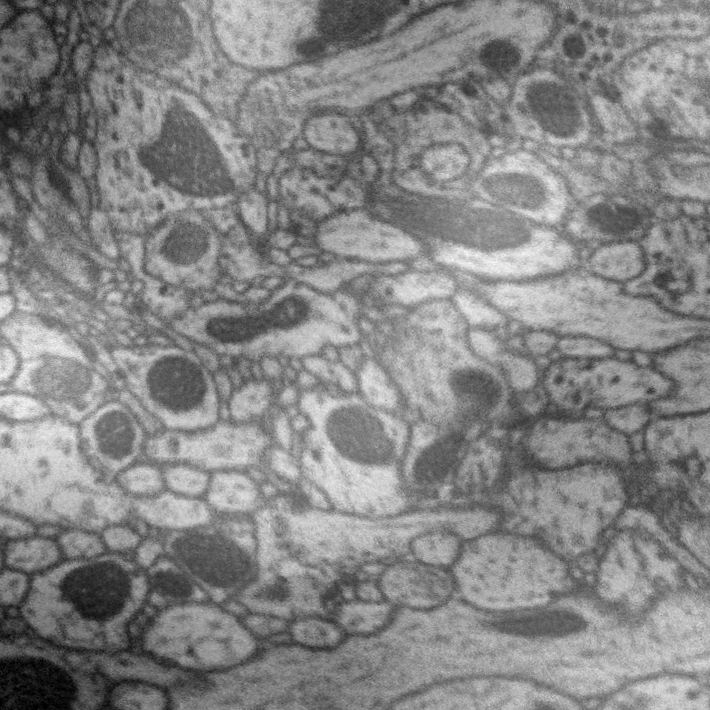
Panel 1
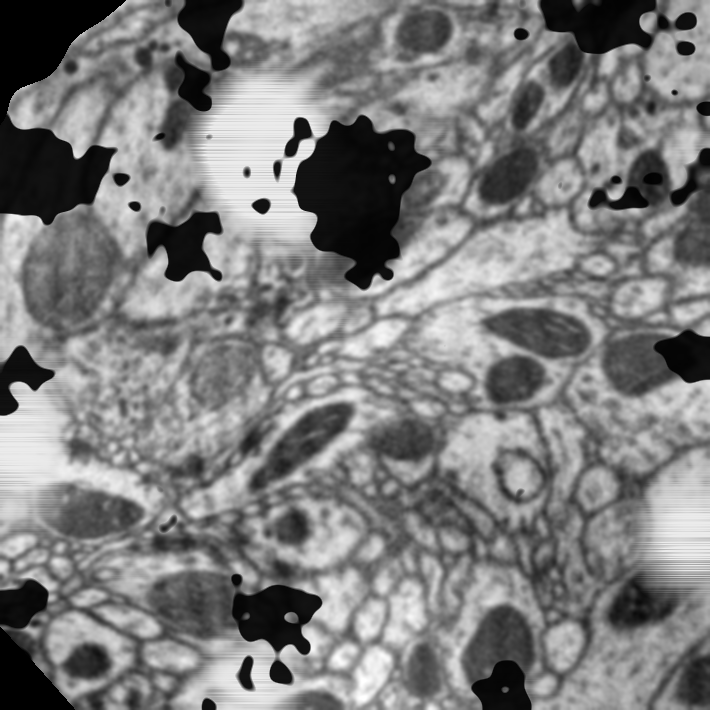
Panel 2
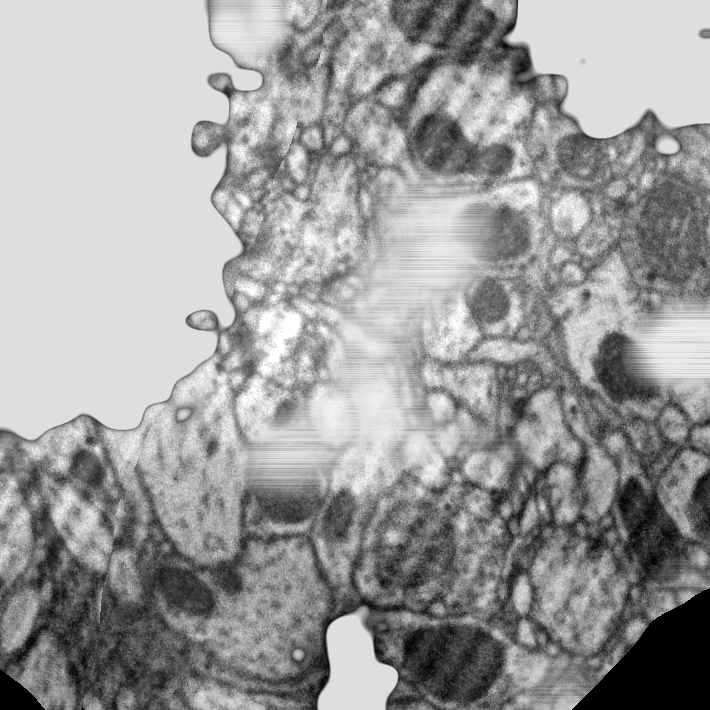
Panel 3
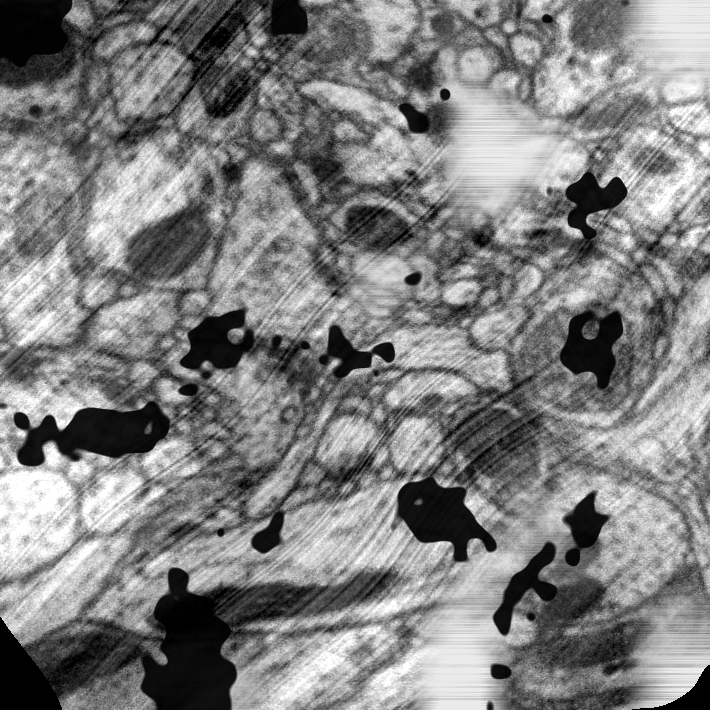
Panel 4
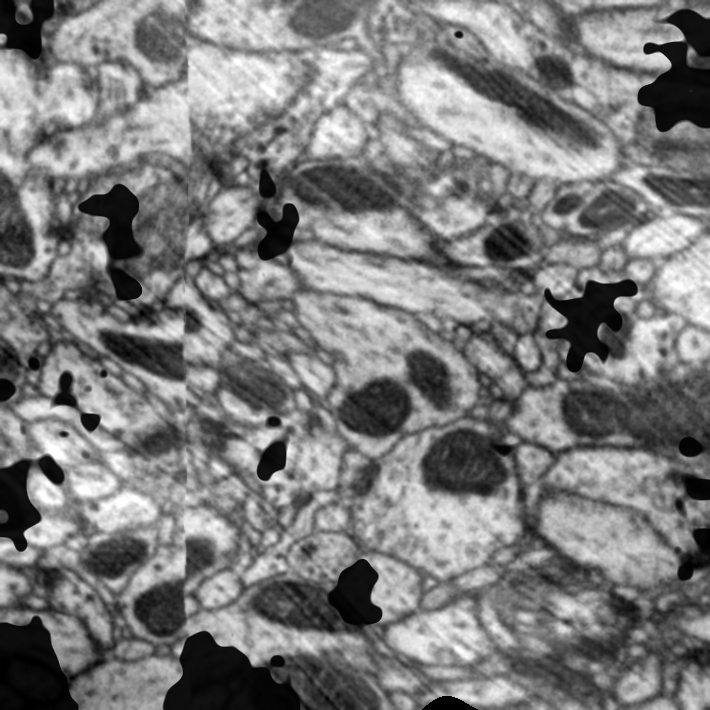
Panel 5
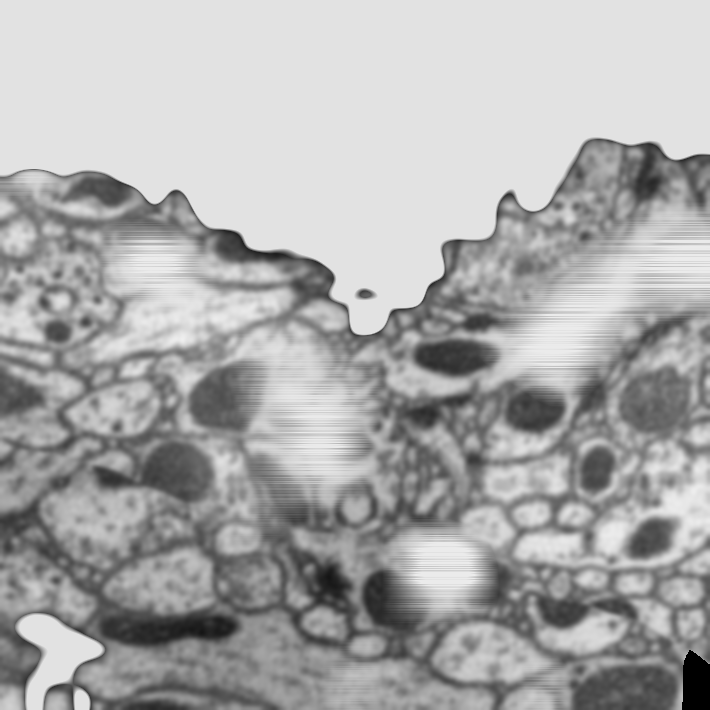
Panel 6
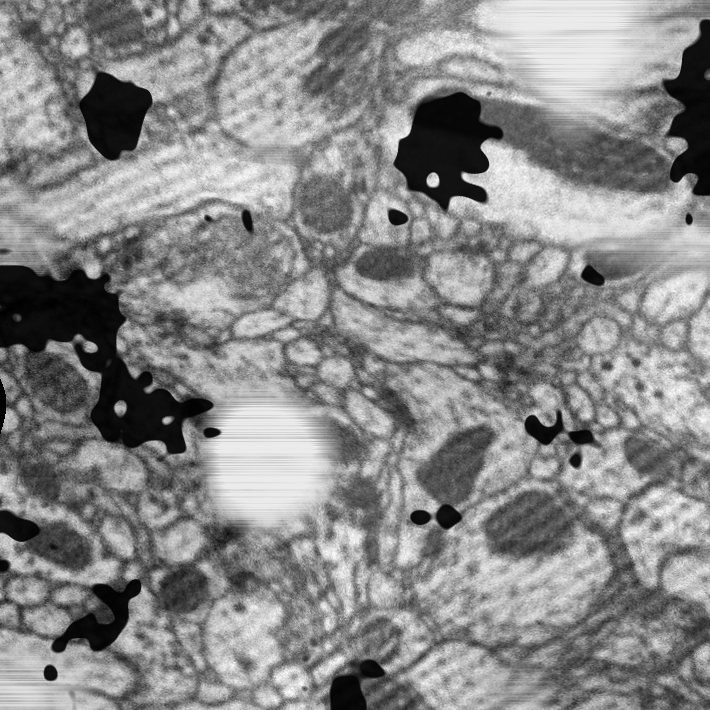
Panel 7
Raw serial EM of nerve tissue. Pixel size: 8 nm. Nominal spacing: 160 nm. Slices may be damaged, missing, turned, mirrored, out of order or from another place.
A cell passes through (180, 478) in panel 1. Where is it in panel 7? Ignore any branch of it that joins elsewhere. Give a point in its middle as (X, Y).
(156, 508)

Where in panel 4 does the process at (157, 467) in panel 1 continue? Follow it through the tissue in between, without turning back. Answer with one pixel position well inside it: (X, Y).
(526, 51)

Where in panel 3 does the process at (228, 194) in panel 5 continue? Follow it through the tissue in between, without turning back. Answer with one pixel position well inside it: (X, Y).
(421, 459)

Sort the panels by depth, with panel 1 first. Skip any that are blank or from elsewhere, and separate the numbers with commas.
1, 6, 2, 5, 7, 4, 3

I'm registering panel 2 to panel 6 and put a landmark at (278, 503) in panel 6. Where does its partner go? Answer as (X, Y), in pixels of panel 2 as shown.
(584, 429)

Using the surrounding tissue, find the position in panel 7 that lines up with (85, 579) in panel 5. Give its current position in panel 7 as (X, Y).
(165, 615)

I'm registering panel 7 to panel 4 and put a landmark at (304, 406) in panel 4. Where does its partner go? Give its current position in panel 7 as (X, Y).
(482, 340)

